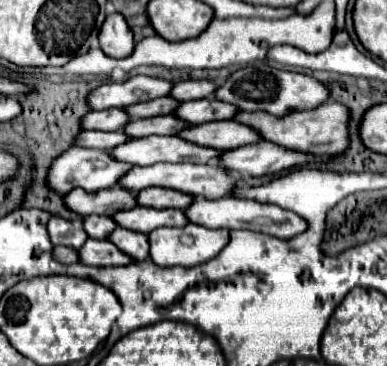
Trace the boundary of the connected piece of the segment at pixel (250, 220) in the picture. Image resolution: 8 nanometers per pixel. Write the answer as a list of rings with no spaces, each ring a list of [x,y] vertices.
[[[232,195],[222,197],[222,199],[194,199],[194,203],[186,209],[186,215],[190,219],[190,223],[196,225],[204,225],[208,229],[248,229],[248,231],[262,231],[268,233],[272,237],[280,237],[280,239],[290,239],[302,231],[308,229],[308,223],[296,215],[294,211],[282,209],[278,205],[272,203],[258,203],[258,201],[250,201],[250,199],[236,199]]]

